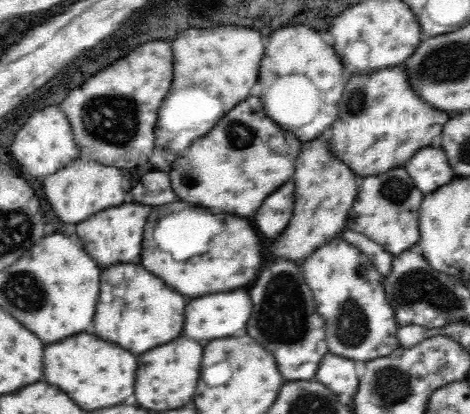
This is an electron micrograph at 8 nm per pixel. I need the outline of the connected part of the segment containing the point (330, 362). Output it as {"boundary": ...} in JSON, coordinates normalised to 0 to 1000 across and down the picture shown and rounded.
{"boundary":[[[698,850],[674,886],[668,918],[698,935],[715,954],[751,954],[764,928],[757,872]]]}

